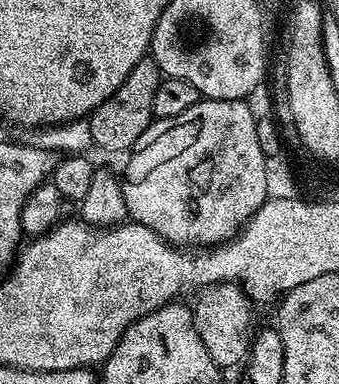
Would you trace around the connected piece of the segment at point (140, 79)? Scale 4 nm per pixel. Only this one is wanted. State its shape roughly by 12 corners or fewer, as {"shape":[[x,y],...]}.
{"shape":[[134,63],[122,87],[87,118],[108,153],[140,145],[154,120],[160,68]]}

